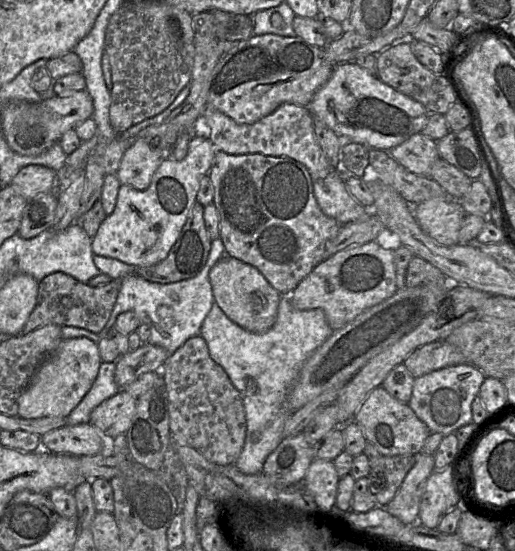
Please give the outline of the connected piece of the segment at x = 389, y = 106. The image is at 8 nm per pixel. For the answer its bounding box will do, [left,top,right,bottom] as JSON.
[308,62,430,151]

